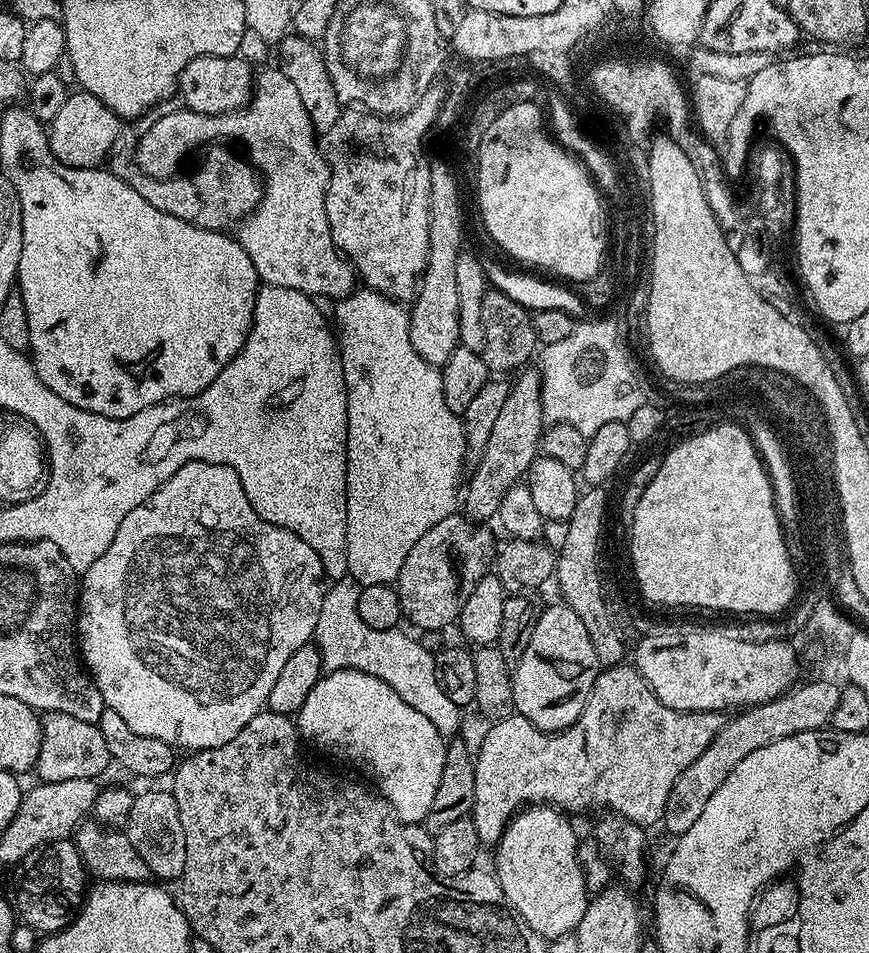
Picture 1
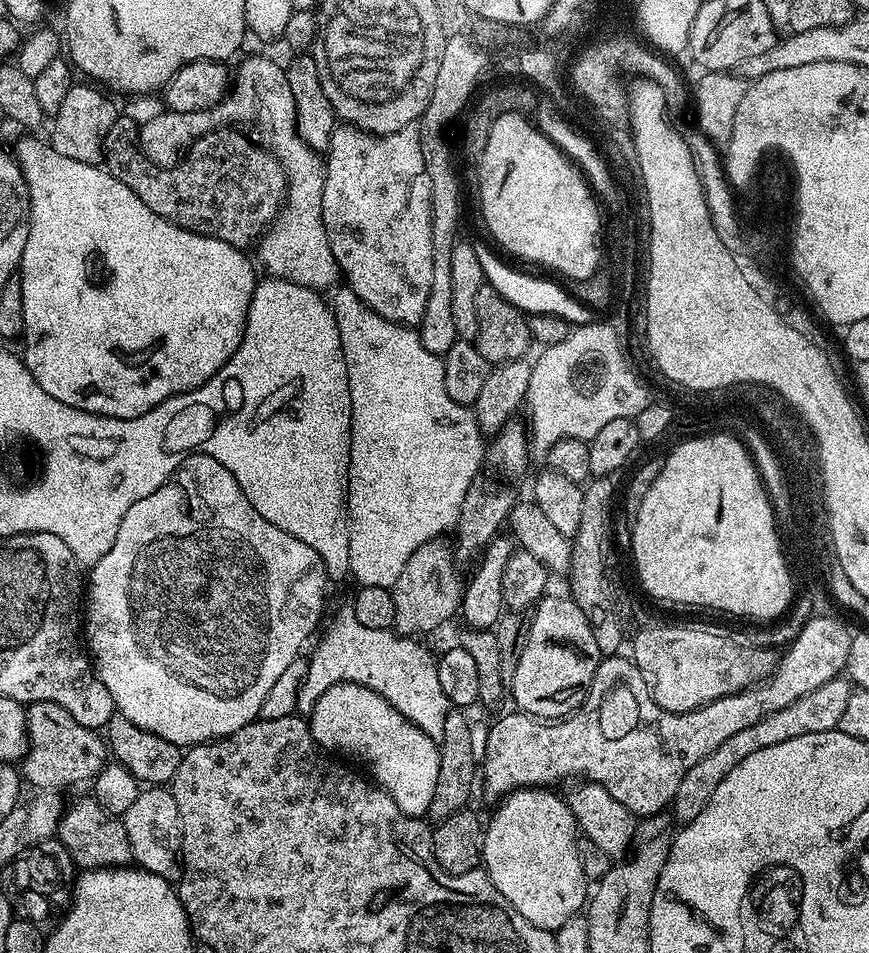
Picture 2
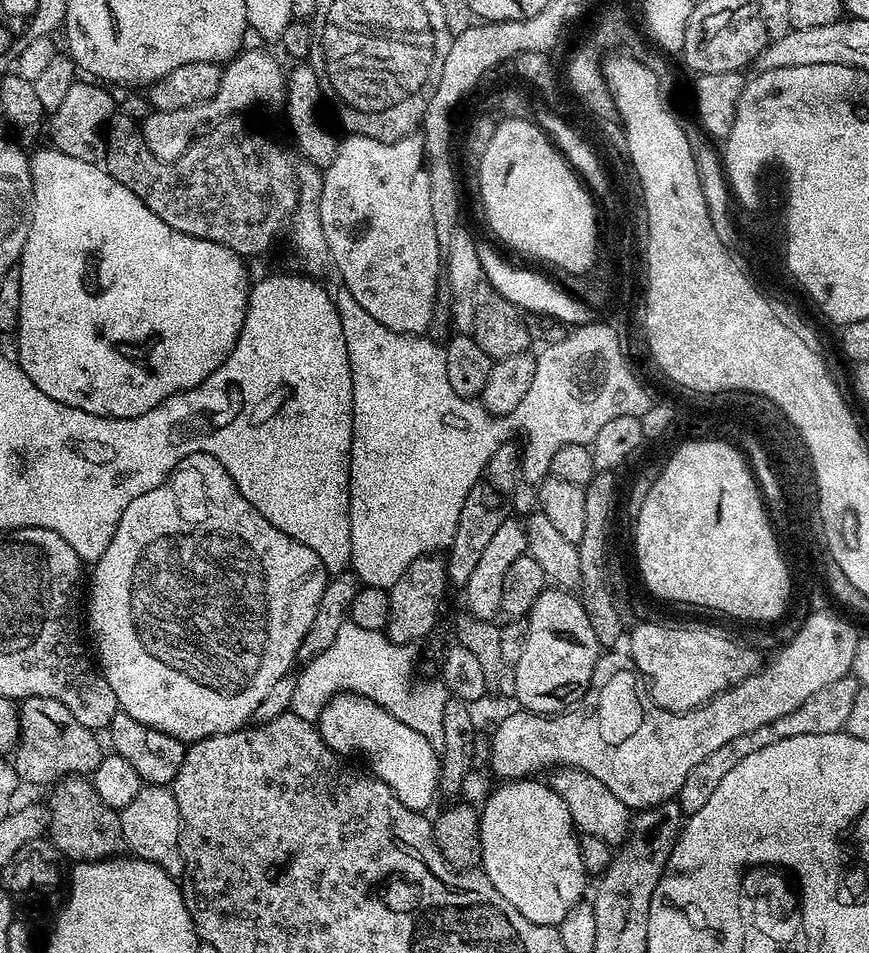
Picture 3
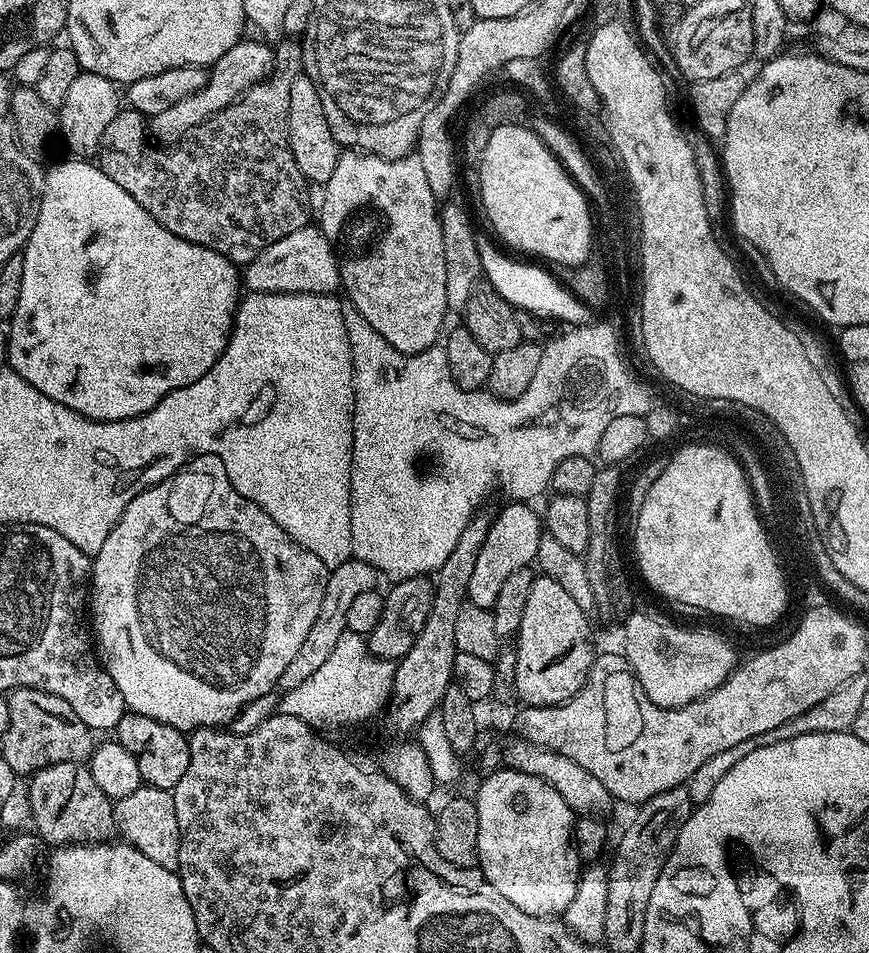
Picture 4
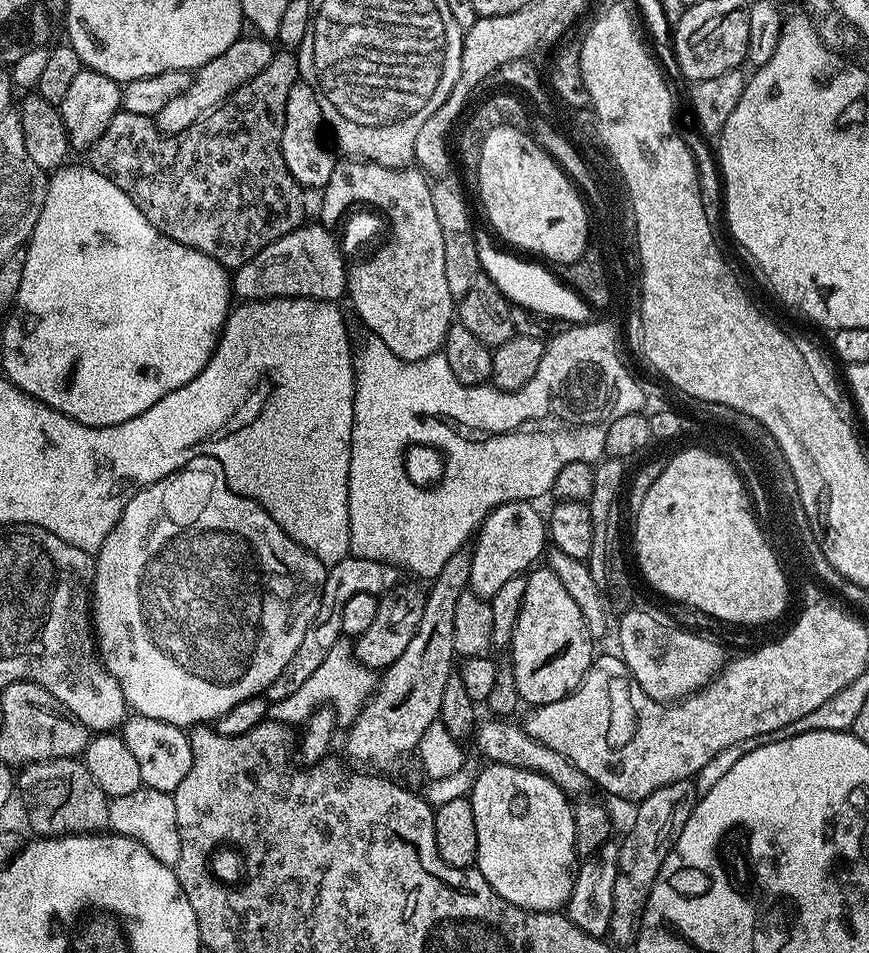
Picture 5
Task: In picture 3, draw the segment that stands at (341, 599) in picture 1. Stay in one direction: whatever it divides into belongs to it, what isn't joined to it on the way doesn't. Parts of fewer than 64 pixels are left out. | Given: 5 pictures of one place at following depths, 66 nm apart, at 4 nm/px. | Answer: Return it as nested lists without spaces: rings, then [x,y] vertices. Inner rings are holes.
[[[345,619],[344,623],[338,626],[338,634],[334,634],[334,642],[330,642],[330,646],[322,650],[322,654],[307,661],[303,665],[304,669],[298,672],[290,710],[298,718],[316,722],[319,721],[320,711],[336,693],[354,692],[368,697],[386,709],[394,718],[406,722],[410,730],[418,730],[418,734],[422,734],[426,742],[430,742],[430,746],[439,750],[442,748],[442,710],[446,710],[446,702],[450,697],[444,681],[439,678],[416,684],[416,650],[411,644],[395,644],[384,632],[366,630],[352,620]]]

